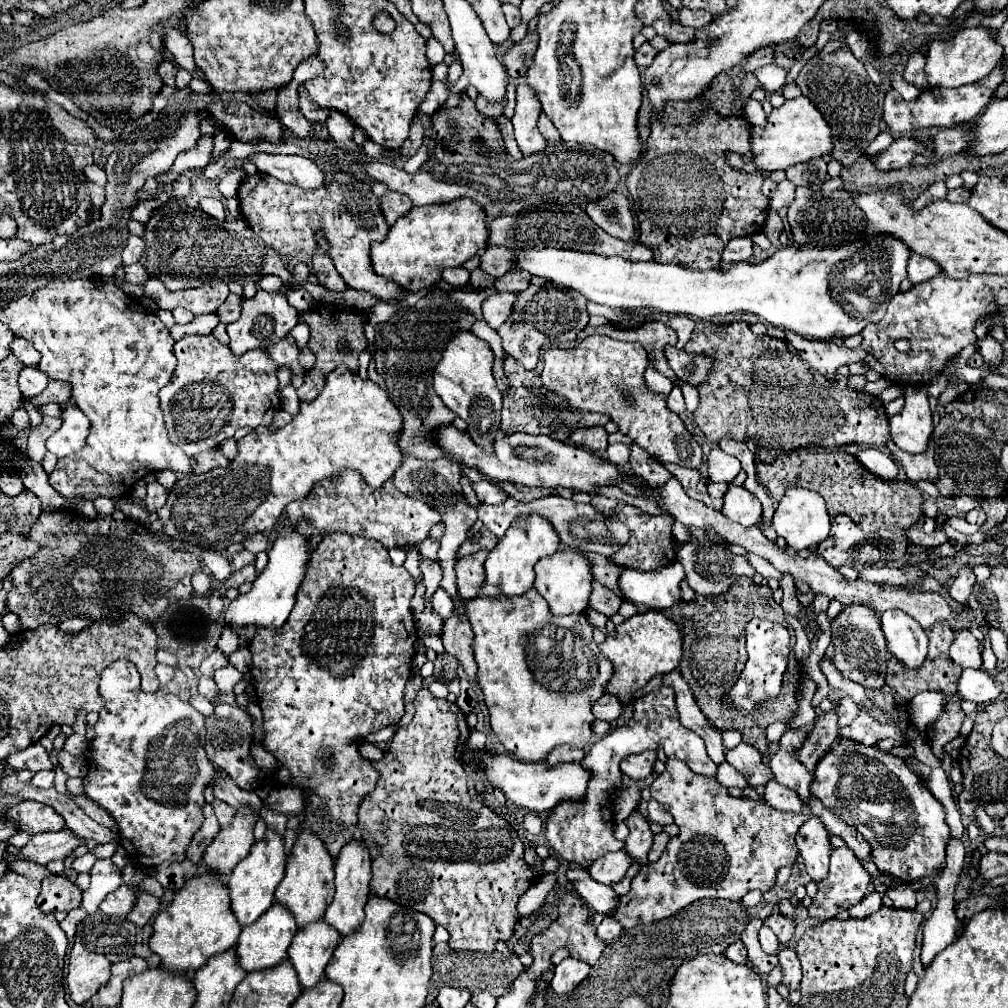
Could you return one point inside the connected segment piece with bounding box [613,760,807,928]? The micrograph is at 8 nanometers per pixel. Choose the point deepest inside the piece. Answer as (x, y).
(726, 846)

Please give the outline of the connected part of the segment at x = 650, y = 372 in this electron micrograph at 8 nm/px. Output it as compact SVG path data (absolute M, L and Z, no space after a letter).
M649 356L649 366L647 366L647 370L645 370L645 380L647 380L647 386L649 386L651 390L661 392L661 394L665 394L665 396L669 396L669 392L671 392L671 388L673 388L671 380L665 378L663 374L659 374L659 372L653 368L653 358L651 358L651 356Z

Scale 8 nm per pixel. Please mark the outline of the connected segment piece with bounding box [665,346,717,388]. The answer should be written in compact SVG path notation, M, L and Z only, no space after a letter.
M675 346L665 348L665 356L667 356L669 366L673 368L677 380L687 382L695 388L699 388L701 384L705 384L705 380L709 380L709 372L711 372L713 364L717 364L713 360L713 356L689 354L689 352L679 350Z

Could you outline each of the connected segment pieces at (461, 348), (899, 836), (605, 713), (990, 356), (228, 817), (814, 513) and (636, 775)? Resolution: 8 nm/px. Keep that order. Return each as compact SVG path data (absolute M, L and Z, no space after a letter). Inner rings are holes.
M461 330L447 342L441 360L433 370L433 386L437 396L445 402L447 408L451 408L459 418L469 424L467 430L473 442L489 452L499 430L499 412L503 398L493 376L493 360L495 354L485 340L477 338L471 330Z
M837 738L835 746L817 762L813 776L811 794L841 816L841 820L851 824L871 844L873 862L881 872L891 874L901 882L913 882L943 868L945 846L949 842L949 826L945 824L943 808L939 800L925 788L925 780L919 778L903 758L879 750L877 746L859 744L851 738Z
M605 692L605 694L593 704L593 714L595 714L595 718L605 720L605 722L611 722L611 720L619 718L621 710L623 710L621 700L619 700L615 694L609 694L609 692Z
M991 336L977 342L977 350L983 354L983 360L990 364L990 371L995 370L1003 358L1003 348L999 341ZM983 348L983 352L981 352Z
M215 798L213 800L213 810L215 810L215 816L217 816L221 828L225 828L225 826L229 826L233 822L235 812L233 812L233 808L229 808L229 804L225 804L225 802L221 802L221 800Z
M789 488L783 494L779 506L775 508L773 528L793 550L809 550L819 546L829 536L831 530L831 518L827 516L825 500L817 492L803 490L803 488Z
M645 750L641 754L631 754L625 760L621 760L621 770L633 780L643 780L653 774L653 764L657 756L655 750Z

